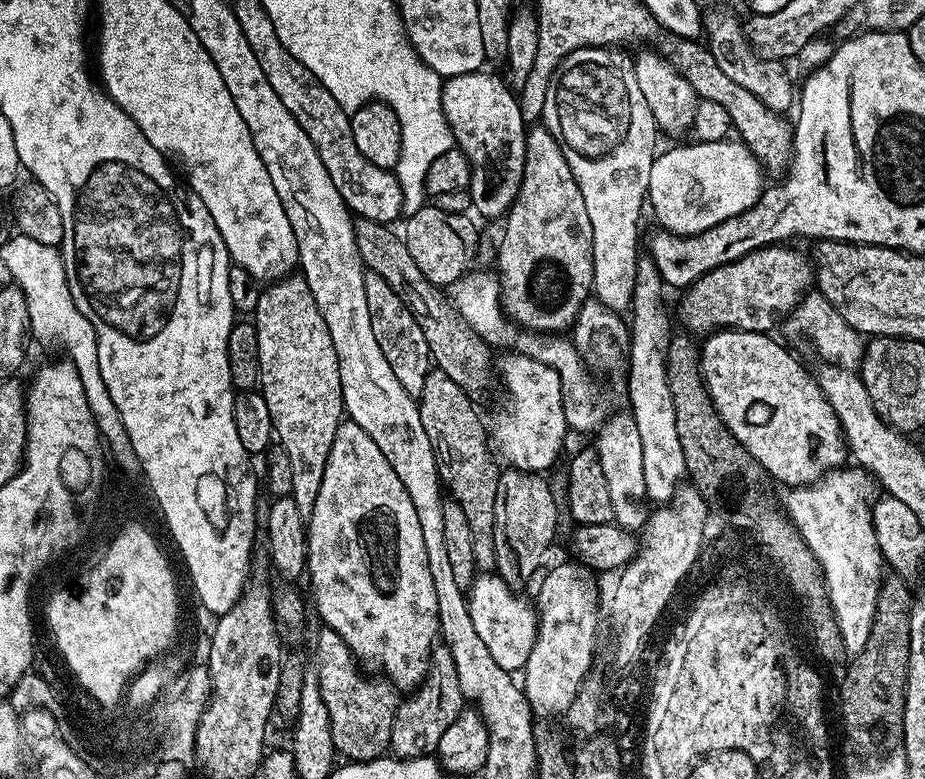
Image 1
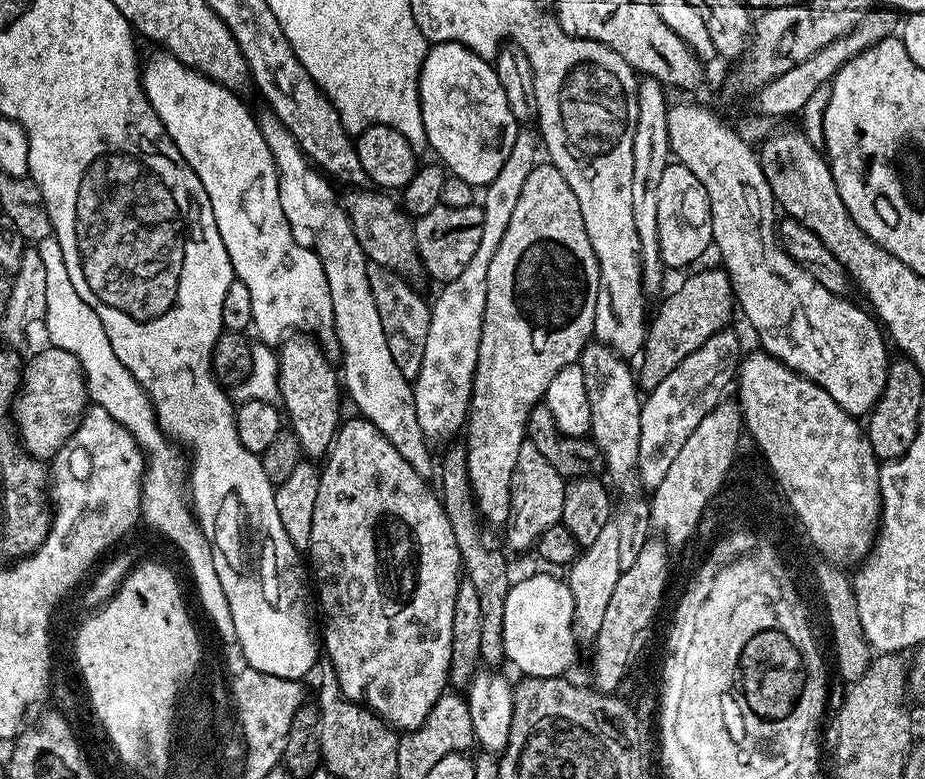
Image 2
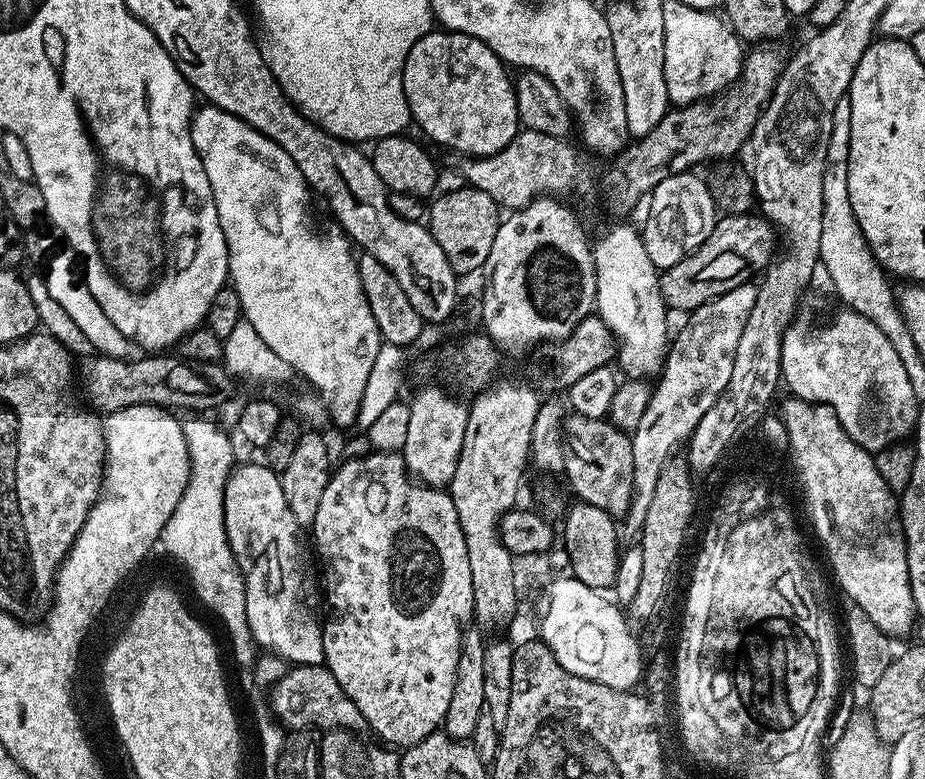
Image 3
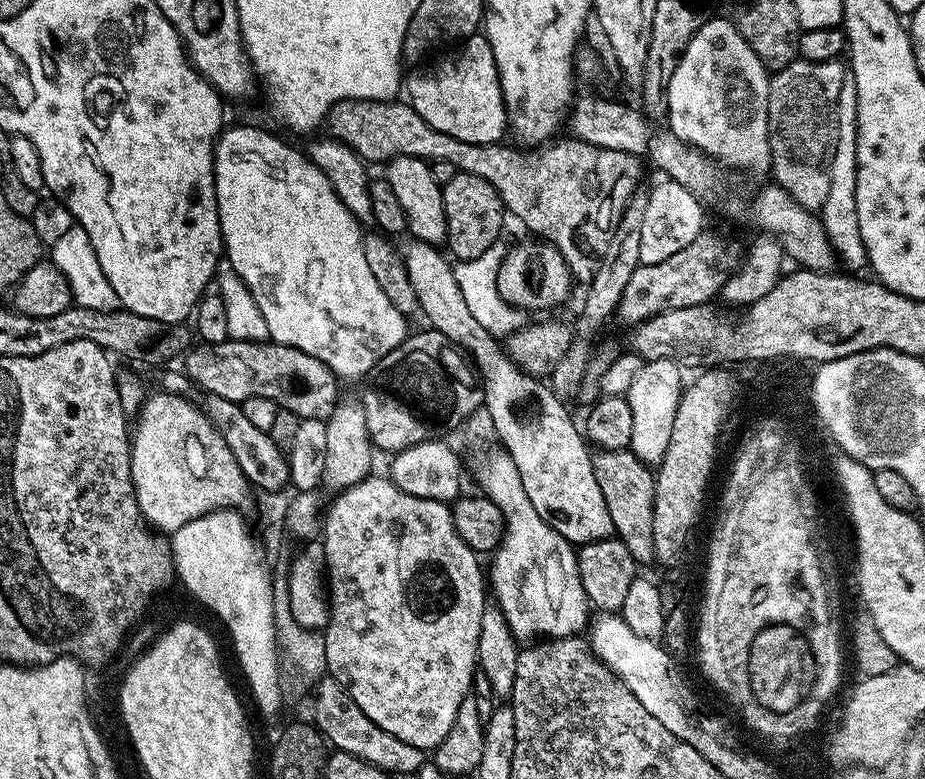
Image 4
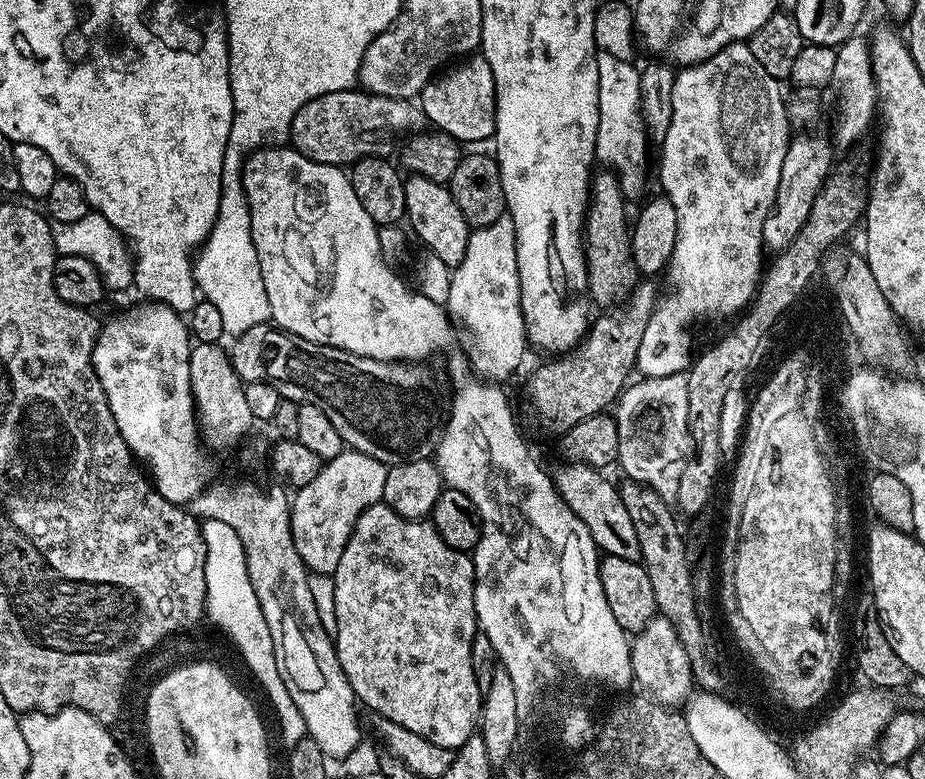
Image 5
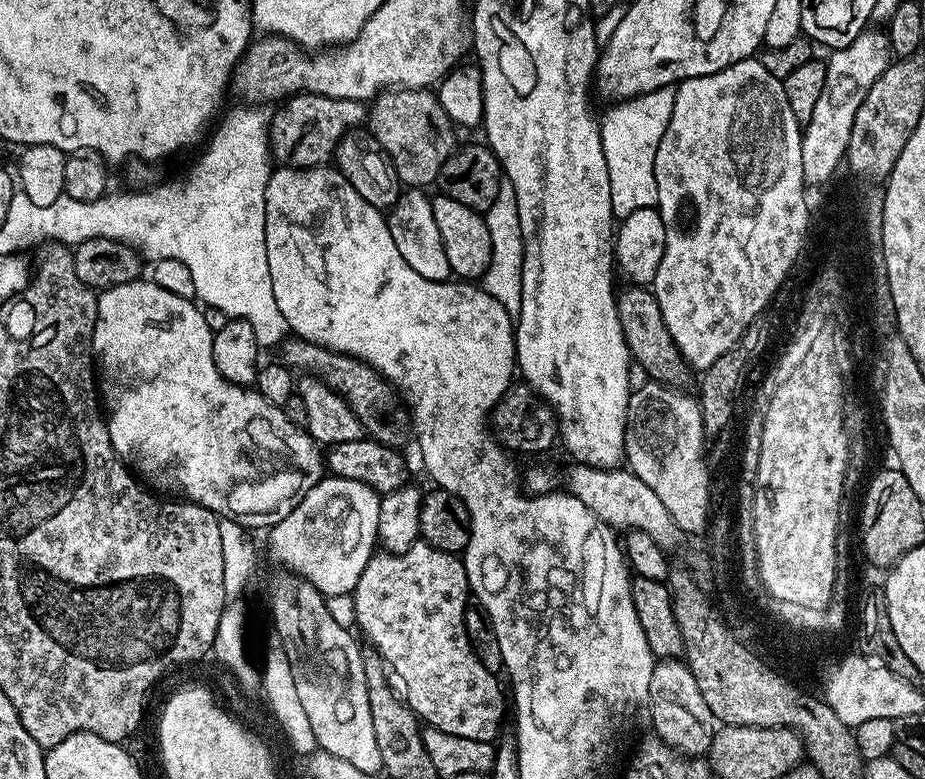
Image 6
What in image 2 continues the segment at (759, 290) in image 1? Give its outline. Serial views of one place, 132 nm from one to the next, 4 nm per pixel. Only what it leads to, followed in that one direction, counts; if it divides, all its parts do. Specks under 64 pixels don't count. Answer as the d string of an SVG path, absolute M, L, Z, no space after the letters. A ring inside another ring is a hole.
M723 267L704 268L693 276L688 276L660 305L656 313L651 313L646 324L646 335L640 360L640 372L638 368L638 388L641 393L652 392L658 382L670 374L698 346L706 342L714 334L725 331L729 327L728 319L734 312L734 297L732 295L732 284L728 280L728 273Z

